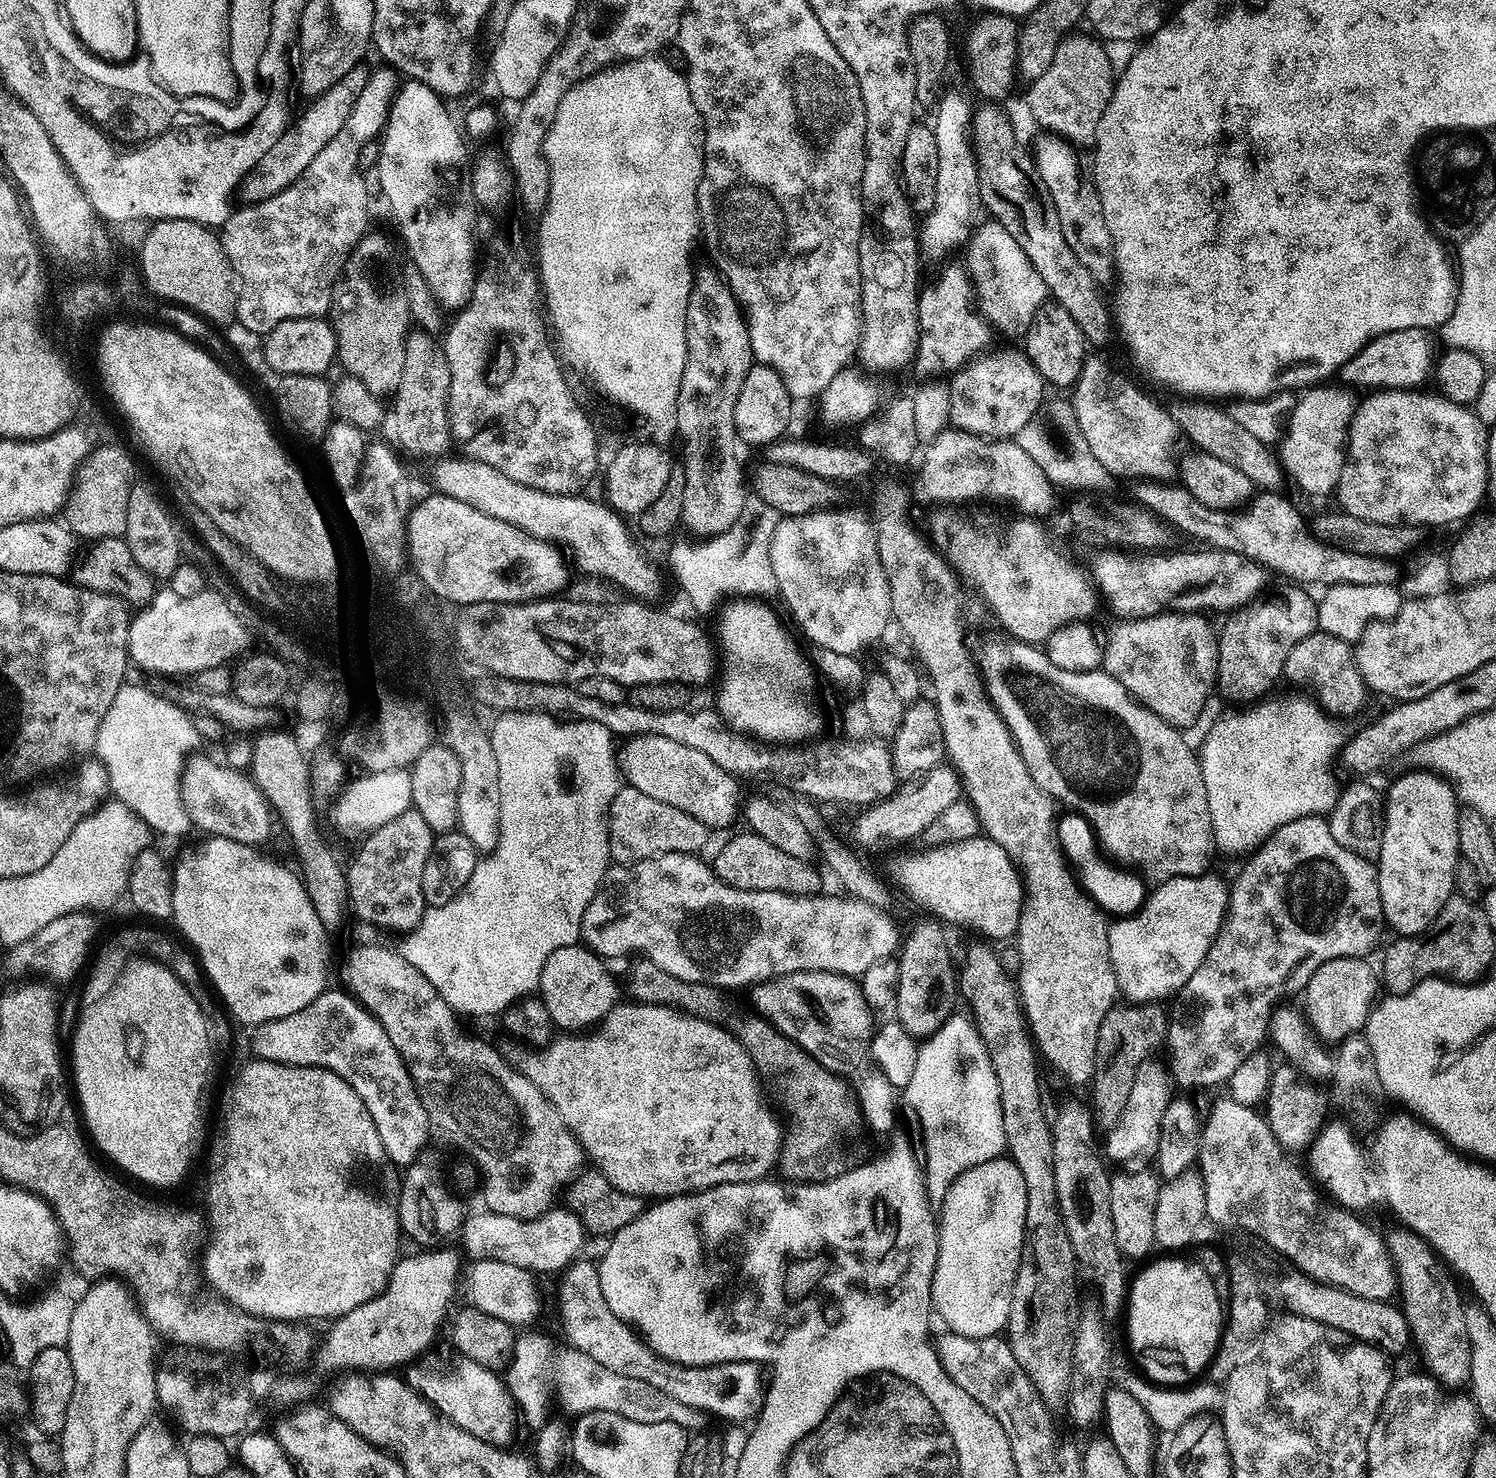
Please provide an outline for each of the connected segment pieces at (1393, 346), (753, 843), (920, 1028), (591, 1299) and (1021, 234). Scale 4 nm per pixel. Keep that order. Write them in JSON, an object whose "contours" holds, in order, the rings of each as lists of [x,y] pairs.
{"contours":[[[[1423,328],[1394,330],[1381,336],[1374,336],[1360,352],[1346,361],[1338,373],[1348,384],[1365,390],[1379,389],[1415,389],[1424,379],[1429,379],[1434,368],[1432,344],[1428,341],[1429,333]]],[[[744,830],[741,836],[728,840],[710,860],[717,878],[735,888],[750,891],[782,891],[790,895],[814,895],[821,891],[820,876],[816,873],[815,863],[799,860],[778,846],[770,846],[766,838],[756,832]]],[[[929,918],[930,920],[920,920],[916,925],[913,926],[909,932],[906,932],[906,935],[903,937],[902,943],[898,949],[898,963],[899,968],[897,970],[897,990],[896,990],[896,1001],[894,1003],[894,1014],[895,1019],[900,1022],[901,1026],[904,1027],[912,1037],[915,1038],[927,1038],[932,1035],[933,1032],[936,1032],[937,1029],[941,1027],[948,1020],[949,1016],[953,1015],[954,1009],[952,1008],[958,1004],[958,972],[954,967],[952,968],[952,952],[948,949],[948,936],[944,933],[945,925],[941,923],[939,919]]],[[[585,1258],[574,1260],[567,1268],[563,1269],[562,1292],[564,1302],[560,1308],[564,1314],[564,1332],[568,1335],[567,1342],[573,1349],[584,1352],[594,1362],[600,1363],[606,1370],[613,1371],[616,1375],[625,1376],[628,1379],[637,1379],[656,1387],[664,1394],[668,1394],[675,1401],[682,1402],[685,1406],[697,1408],[698,1411],[709,1417],[721,1416],[724,1420],[738,1420],[734,1422],[751,1421],[760,1411],[764,1402],[765,1385],[760,1384],[761,1365],[752,1364],[750,1361],[734,1361],[725,1364],[714,1365],[682,1365],[674,1364],[664,1357],[659,1356],[653,1348],[634,1331],[632,1325],[625,1324],[617,1318],[614,1310],[606,1306],[606,1297],[602,1295],[602,1282],[600,1281],[600,1270],[595,1263],[592,1264]]],[[[977,107],[975,109],[970,126],[970,139],[974,145],[976,169],[978,170],[976,181],[980,183],[979,203],[984,203],[985,210],[992,215],[989,217],[995,223],[1001,224],[1010,234],[1010,238],[1014,238],[1014,242],[1018,242],[1018,246],[1026,250],[1026,258],[1030,258],[1034,270],[1038,270],[1042,282],[1048,288],[1048,296],[1064,307],[1070,314],[1070,318],[1074,318],[1074,322],[1078,322],[1078,330],[1082,330],[1085,341],[1089,345],[1096,344],[1100,340],[1100,328],[1113,327],[1114,316],[1110,311],[1110,304],[1108,306],[1103,294],[1100,293],[1103,292],[1101,285],[1097,284],[1094,278],[1090,278],[1090,270],[1086,270],[1086,266],[1082,266],[1082,262],[1074,258],[1074,250],[1070,250],[1070,245],[1067,244],[1062,234],[1062,222],[1050,198],[1050,190],[1046,190],[1046,182],[1042,182],[1036,169],[1037,161],[1032,160],[1031,154],[1024,149],[1024,144],[1020,141],[1015,126],[1008,121],[1007,114],[1000,109],[1003,107],[984,107],[988,108]]]]}

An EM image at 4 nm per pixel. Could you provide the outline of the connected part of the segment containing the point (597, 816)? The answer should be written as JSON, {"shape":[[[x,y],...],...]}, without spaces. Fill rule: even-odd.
{"shape":[[[504,712],[497,715],[493,726],[488,733],[492,749],[498,761],[498,776],[501,804],[501,826],[503,833],[496,849],[491,854],[477,859],[474,874],[470,882],[452,899],[445,904],[429,907],[420,919],[420,925],[415,931],[407,933],[404,945],[398,948],[400,955],[410,962],[442,994],[442,998],[457,1013],[473,1012],[476,1016],[492,1016],[503,1014],[505,1010],[517,1000],[531,997],[540,987],[540,979],[548,959],[556,950],[570,946],[581,939],[583,918],[590,902],[600,890],[605,876],[610,871],[612,862],[609,850],[608,816],[610,802],[614,800],[622,787],[622,773],[619,769],[616,744],[612,732],[606,730],[601,723],[559,720],[557,717],[548,716],[541,712]],[[460,932],[487,932],[484,936],[460,936]]]}

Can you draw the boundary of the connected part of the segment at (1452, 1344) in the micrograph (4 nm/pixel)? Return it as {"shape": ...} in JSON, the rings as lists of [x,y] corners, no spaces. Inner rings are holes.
{"shape":[[[1407,1230],[1399,1231],[1392,1237],[1389,1235],[1386,1243],[1398,1271],[1398,1290],[1402,1296],[1404,1294],[1402,1311],[1412,1329],[1415,1347],[1420,1347],[1420,1352],[1424,1355],[1424,1364],[1428,1367],[1425,1369],[1441,1384],[1467,1385],[1472,1344],[1466,1334],[1468,1316],[1460,1301],[1460,1292],[1456,1289],[1457,1281],[1419,1236]]]}

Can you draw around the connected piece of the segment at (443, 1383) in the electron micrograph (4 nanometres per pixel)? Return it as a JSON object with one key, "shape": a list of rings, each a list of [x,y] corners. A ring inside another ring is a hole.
{"shape":[[[424,1354],[413,1359],[416,1361],[406,1373],[408,1385],[435,1406],[440,1415],[462,1426],[462,1430],[474,1434],[474,1438],[482,1438],[491,1444],[507,1445],[508,1439],[516,1432],[518,1413],[503,1379],[493,1369],[465,1356],[456,1354],[451,1360],[448,1356],[432,1355]]]}

